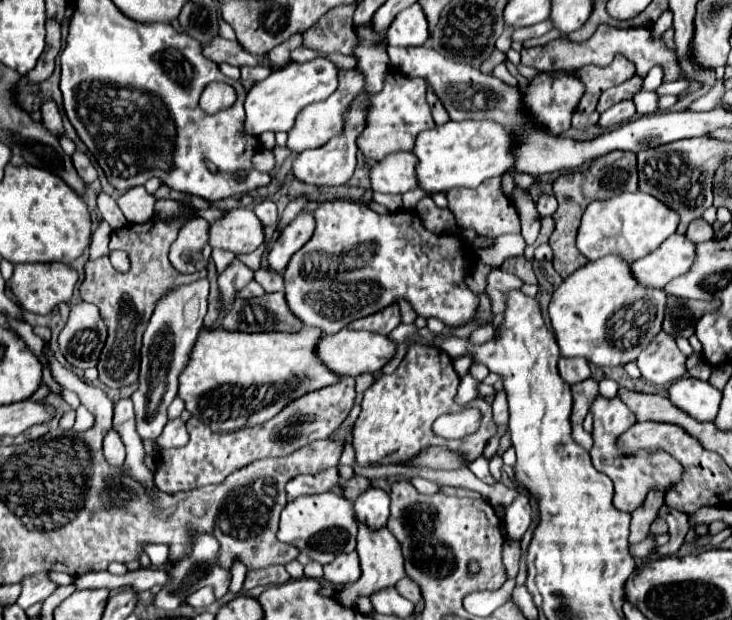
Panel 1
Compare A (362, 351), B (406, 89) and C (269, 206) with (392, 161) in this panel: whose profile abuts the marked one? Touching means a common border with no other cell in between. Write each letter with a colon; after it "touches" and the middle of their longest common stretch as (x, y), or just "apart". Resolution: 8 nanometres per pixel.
A: apart
B: touches (389, 153)
C: apart

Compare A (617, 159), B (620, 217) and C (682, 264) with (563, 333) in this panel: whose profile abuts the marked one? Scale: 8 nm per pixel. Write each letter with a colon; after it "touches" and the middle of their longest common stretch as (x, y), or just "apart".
A: touches (575, 270)
B: touches (611, 255)
C: touches (638, 284)

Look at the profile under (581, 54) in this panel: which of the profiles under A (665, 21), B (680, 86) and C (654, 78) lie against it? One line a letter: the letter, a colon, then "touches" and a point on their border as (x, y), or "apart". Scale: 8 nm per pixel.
A: touches (652, 33)
B: touches (672, 81)
C: touches (654, 66)

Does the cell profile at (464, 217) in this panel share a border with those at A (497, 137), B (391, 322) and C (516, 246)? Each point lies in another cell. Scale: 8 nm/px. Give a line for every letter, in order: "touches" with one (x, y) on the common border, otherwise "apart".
A: touches (475, 187)
B: apart
C: touches (506, 234)

